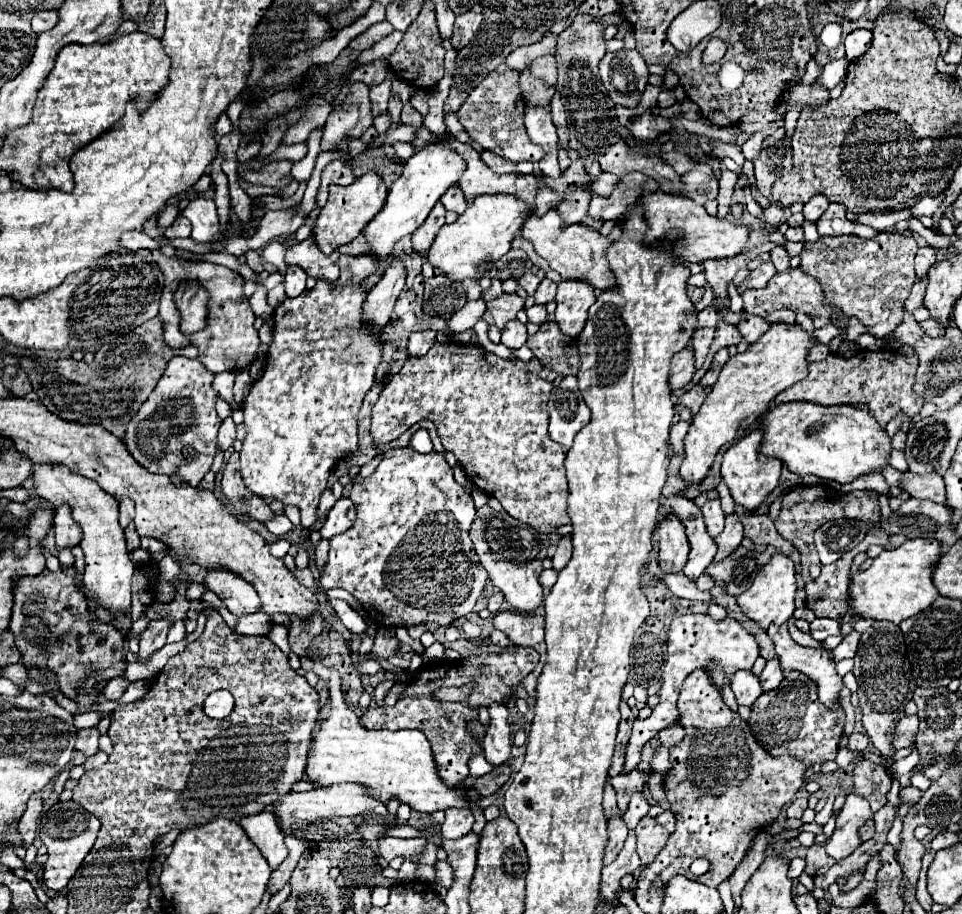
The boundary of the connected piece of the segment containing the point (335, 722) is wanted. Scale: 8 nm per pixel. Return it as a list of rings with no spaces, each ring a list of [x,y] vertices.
[[[331,668],[328,680],[331,715],[322,721],[322,725],[314,731],[306,773],[316,785],[334,785],[334,783],[360,783],[370,787],[370,793],[380,801],[390,801],[398,797],[408,803],[414,811],[434,813],[446,811],[450,807],[470,807],[476,797],[474,787],[448,787],[444,779],[436,771],[434,755],[430,741],[418,729],[404,731],[370,731],[354,721],[354,713],[346,707],[341,691],[341,678],[336,669]]]

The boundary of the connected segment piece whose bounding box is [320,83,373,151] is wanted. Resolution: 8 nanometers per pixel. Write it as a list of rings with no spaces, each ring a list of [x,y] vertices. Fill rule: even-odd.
[[[354,83],[348,97],[340,103],[340,107],[336,111],[330,113],[326,125],[324,125],[324,135],[322,135],[322,149],[330,151],[336,147],[336,143],[344,141],[344,139],[351,140],[360,138],[368,127],[372,125],[373,115],[371,111],[370,99],[368,99],[368,85],[366,83]]]

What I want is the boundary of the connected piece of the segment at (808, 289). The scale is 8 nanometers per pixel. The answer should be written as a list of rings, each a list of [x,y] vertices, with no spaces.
[[[800,267],[776,273],[770,279],[770,285],[766,285],[764,289],[752,289],[752,291],[748,289],[748,291],[742,293],[742,299],[744,299],[744,311],[752,313],[752,315],[760,315],[760,317],[766,317],[770,311],[776,311],[780,307],[788,307],[792,311],[800,309],[806,315],[810,315],[816,327],[824,327],[830,321],[844,321],[840,309],[826,307],[826,303],[824,303],[824,291],[822,291],[820,283],[812,275],[806,275]]]

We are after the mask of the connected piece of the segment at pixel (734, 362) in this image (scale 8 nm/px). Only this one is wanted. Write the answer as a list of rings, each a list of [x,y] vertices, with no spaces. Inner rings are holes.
[[[776,321],[758,341],[748,345],[744,353],[728,359],[718,381],[690,423],[688,435],[684,439],[686,457],[680,467],[682,479],[700,483],[706,477],[720,447],[744,435],[746,427],[768,409],[768,403],[780,391],[788,389],[792,383],[798,383],[808,373],[808,353],[814,345],[818,345],[818,339],[804,331],[796,321]]]

